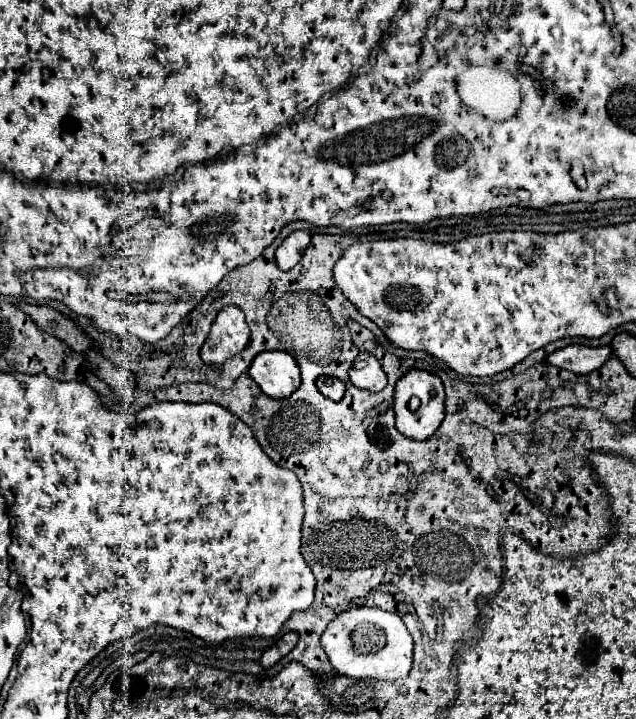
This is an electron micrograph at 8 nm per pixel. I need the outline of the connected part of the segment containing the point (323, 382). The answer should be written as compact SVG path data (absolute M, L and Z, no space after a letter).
M321 376L317 380L317 388L323 396L327 396L329 400L341 400L343 394L345 394L345 384L337 378L327 378L327 376Z

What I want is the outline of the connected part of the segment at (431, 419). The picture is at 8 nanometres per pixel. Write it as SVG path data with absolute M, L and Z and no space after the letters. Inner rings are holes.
M409 370L405 376L401 376L395 384L395 420L397 420L397 430L401 434L405 434L407 438L413 438L413 440L427 440L431 434L435 434L435 430L439 428L439 424L443 422L443 416L445 416L445 390L443 390L443 382L439 376L431 374L431 372L425 372L425 370ZM417 396L421 400L421 406L411 412L409 410L409 400Z

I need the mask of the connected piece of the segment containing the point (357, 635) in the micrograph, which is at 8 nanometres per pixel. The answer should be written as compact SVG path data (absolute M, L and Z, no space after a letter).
M351 608L333 618L321 634L321 648L325 650L333 668L349 678L397 680L409 674L413 662L413 638L403 620L379 608Z

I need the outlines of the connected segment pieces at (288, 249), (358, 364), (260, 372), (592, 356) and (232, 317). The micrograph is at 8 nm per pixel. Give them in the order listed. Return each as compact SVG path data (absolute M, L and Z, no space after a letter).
M295 230L295 232L291 232L281 242L281 246L275 252L277 266L281 270L291 270L301 260L301 256L303 256L305 248L309 246L309 242L311 242L311 234L307 230Z
M369 352L357 354L349 370L349 378L353 386L361 390L369 390L369 392L381 392L387 386L387 376L381 370L379 360Z
M287 352L257 354L249 368L249 376L259 384L263 394L271 398L287 398L301 386L301 372L293 356Z
M565 346L565 348L549 354L547 362L557 366L557 368L571 370L575 374L589 374L589 372L601 368L607 362L609 356L611 356L609 346L599 346L599 348Z
M225 306L201 348L201 360L205 364L223 364L233 354L241 352L249 342L249 326L245 314L237 306Z

